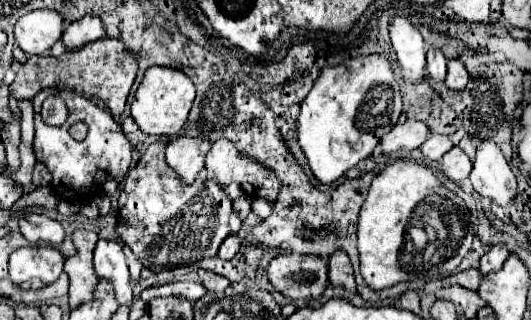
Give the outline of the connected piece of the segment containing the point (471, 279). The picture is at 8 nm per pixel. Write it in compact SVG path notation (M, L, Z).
M472 267L472 269L468 269L468 271L462 271L462 273L456 273L456 275L438 279L438 281L432 281L432 283L428 283L428 285L424 287L424 291L426 291L426 293L432 293L432 291L436 291L438 287L450 287L450 285L454 285L454 283L458 283L458 285L462 285L462 287L466 287L466 289L474 289L474 291L476 291L476 289L480 287L480 281L482 281L480 269L478 269L478 267Z

